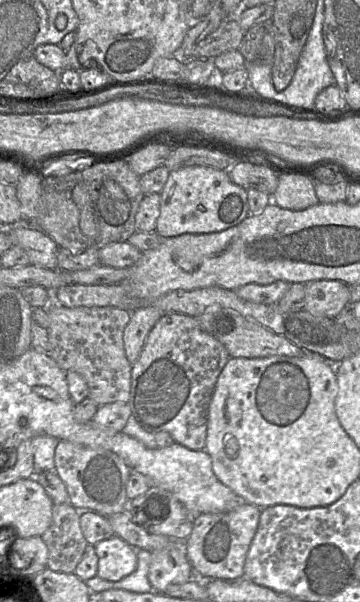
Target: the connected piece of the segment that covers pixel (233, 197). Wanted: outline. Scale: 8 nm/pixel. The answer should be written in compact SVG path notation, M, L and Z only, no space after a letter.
M210 166L183 167L170 172L169 178L160 192L160 214L155 232L162 238L176 237L187 233L220 232L238 225L249 215L247 191L231 180L228 171Z

